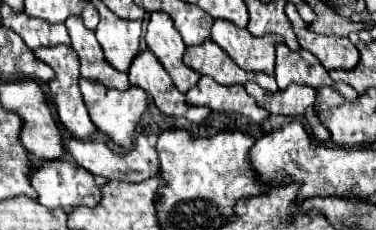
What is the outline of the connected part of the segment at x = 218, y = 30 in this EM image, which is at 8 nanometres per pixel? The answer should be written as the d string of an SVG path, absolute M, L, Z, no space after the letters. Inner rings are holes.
M217 19L211 29L211 39L245 71L263 71L273 75L275 45L281 43L281 35L255 37L247 29L241 29L229 21Z

